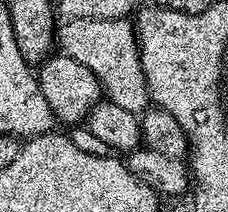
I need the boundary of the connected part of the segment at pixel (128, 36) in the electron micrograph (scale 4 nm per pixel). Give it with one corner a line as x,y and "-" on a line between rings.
74,19
73,21
64,21
58,29
58,49
63,56
82,63
82,67
86,67
100,80
107,100
112,101
118,107
126,107
126,111
137,115
143,114
144,110
149,108
148,84
143,71
140,69
140,47
131,20

